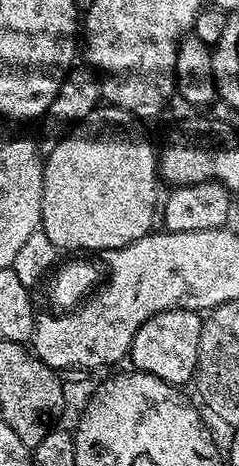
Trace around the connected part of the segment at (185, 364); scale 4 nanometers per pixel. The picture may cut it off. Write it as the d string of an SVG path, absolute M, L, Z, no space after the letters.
M180 308L149 318L149 322L137 330L137 338L133 338L129 353L130 367L137 372L153 374L153 378L161 378L161 382L183 386L195 374L203 324L204 317L200 313Z

